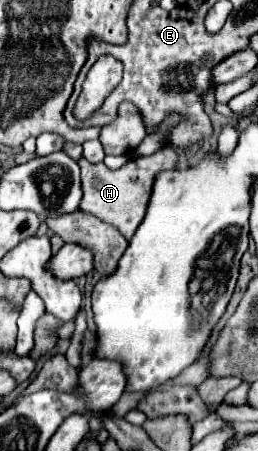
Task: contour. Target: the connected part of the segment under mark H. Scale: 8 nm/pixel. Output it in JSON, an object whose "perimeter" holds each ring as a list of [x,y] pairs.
{"perimeter":[[[164,147],[150,157],[134,157],[130,163],[116,171],[108,169],[104,163],[88,163],[84,157],[78,159],[78,165],[82,169],[82,201],[78,209],[92,213],[108,225],[114,225],[126,239],[130,239],[144,219],[154,177],[160,171],[176,169],[176,153],[170,147]]]}

